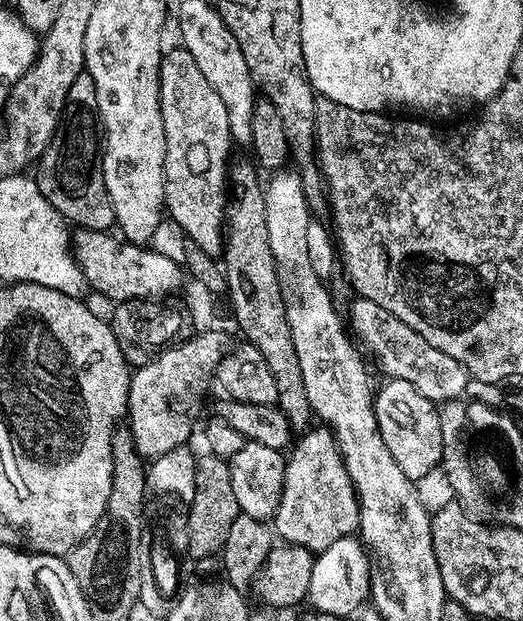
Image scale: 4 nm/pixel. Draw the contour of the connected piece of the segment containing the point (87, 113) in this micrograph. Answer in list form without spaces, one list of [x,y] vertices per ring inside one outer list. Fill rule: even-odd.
[[[75,99],[69,100],[62,110],[56,134],[38,162],[40,174],[35,174],[34,180],[40,188],[41,198],[54,206],[65,222],[73,221],[80,229],[108,231],[116,225],[116,216],[102,171],[101,129],[91,104],[79,105]]]

